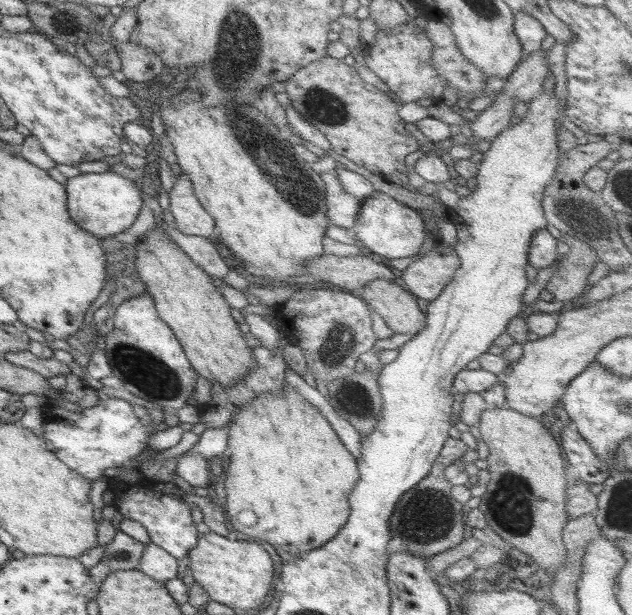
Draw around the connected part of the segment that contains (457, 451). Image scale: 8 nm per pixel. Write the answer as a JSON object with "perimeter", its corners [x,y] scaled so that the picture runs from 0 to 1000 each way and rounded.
{"perimeter":[[[709,711],[687,746],[677,771],[657,787],[649,800],[633,805],[616,839],[617,875],[611,891],[617,902],[631,898],[680,906],[714,893],[731,878],[736,823],[712,810],[714,787],[703,777],[701,767],[718,748],[736,745],[739,733],[737,724],[728,714]]]}

